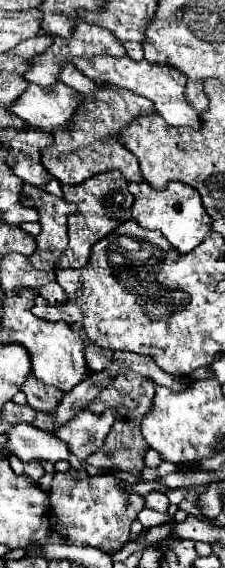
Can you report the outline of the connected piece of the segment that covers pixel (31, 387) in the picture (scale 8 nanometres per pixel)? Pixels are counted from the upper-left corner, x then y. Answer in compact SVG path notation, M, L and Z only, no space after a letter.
M35 376L27 378L27 384L23 384L21 392L27 396L27 404L31 408L43 410L43 412L53 412L53 408L59 404L59 400L63 396L57 388L51 388L47 384L43 384Z

